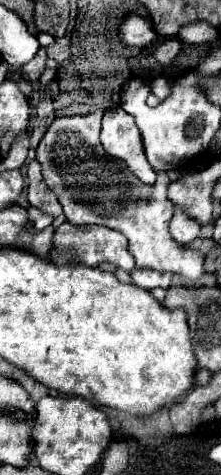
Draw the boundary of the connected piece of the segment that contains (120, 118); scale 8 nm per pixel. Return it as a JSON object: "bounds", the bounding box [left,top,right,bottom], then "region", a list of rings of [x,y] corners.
{"bounds":[101,109,155,183],"region":[[[113,109],[113,119],[103,119],[101,145],[111,157],[123,159],[143,183],[155,183],[155,171],[145,159],[141,133],[133,115],[123,109]]]}

